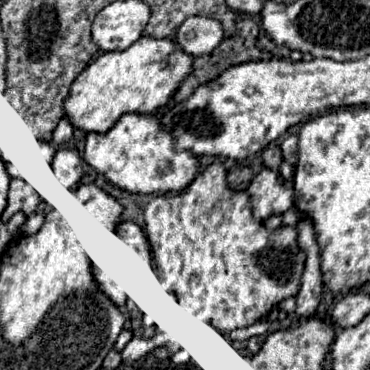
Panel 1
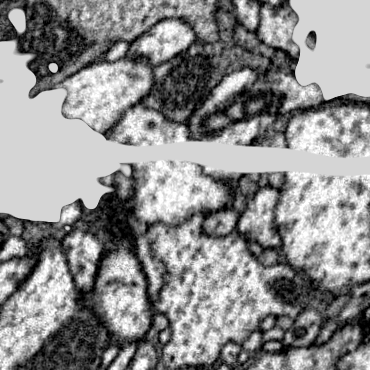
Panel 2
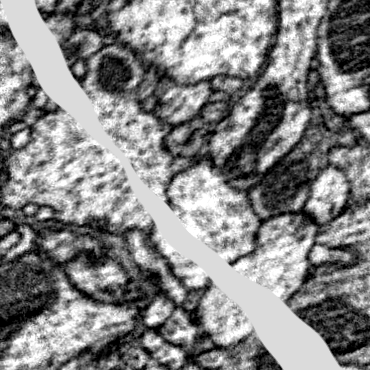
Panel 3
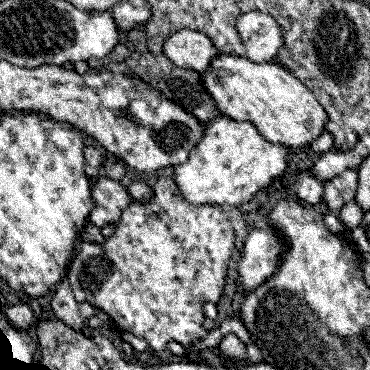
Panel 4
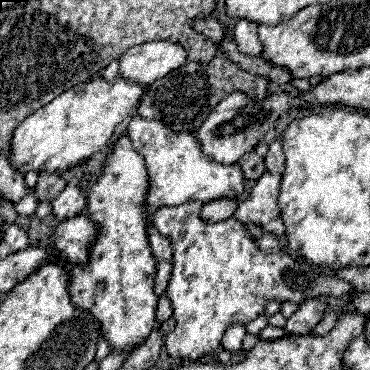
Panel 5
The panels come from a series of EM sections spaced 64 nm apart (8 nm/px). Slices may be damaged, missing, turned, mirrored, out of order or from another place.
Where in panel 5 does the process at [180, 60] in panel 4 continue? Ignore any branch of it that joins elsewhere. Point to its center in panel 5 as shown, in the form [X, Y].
[144, 64]

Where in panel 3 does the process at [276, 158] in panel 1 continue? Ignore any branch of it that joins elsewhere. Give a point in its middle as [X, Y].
[212, 111]

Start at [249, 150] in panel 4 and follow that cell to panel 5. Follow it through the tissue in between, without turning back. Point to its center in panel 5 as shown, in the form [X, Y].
[178, 172]

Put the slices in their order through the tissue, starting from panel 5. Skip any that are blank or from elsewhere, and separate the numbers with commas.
5, 2, 3, 4, 1

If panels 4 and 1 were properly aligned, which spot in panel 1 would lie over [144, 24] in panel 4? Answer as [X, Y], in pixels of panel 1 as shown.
[236, 14]

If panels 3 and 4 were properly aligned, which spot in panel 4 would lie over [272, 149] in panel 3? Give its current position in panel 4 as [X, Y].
[153, 110]

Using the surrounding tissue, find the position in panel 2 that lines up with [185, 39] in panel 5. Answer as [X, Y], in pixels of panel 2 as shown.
[187, 21]

